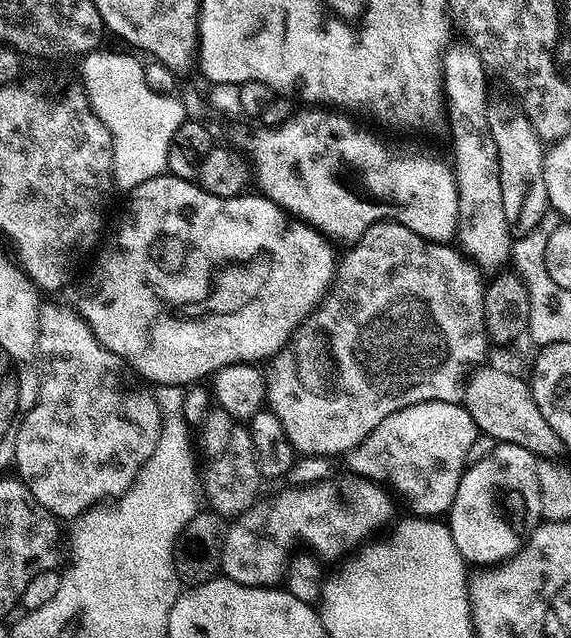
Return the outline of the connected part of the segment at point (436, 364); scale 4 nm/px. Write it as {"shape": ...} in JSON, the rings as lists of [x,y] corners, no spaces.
{"shape":[[[388,221],[375,222],[373,226],[366,228],[359,242],[345,249],[348,251],[345,252],[344,258],[342,254],[339,259],[332,285],[329,286],[328,293],[320,301],[320,305],[309,314],[301,326],[296,328],[288,343],[267,363],[264,380],[266,406],[272,411],[278,424],[282,424],[282,432],[286,432],[297,455],[317,454],[320,458],[328,458],[331,454],[344,456],[349,450],[362,444],[362,440],[366,440],[366,436],[370,436],[370,432],[374,432],[374,428],[378,428],[378,424],[382,424],[386,416],[402,408],[410,408],[423,402],[460,402],[464,396],[464,384],[469,373],[487,359],[484,357],[490,350],[490,343],[483,322],[483,298],[486,286],[483,281],[480,283],[481,271],[468,261],[455,245],[431,242],[418,236],[418,232],[410,232],[410,228],[406,228],[403,221]]]}

